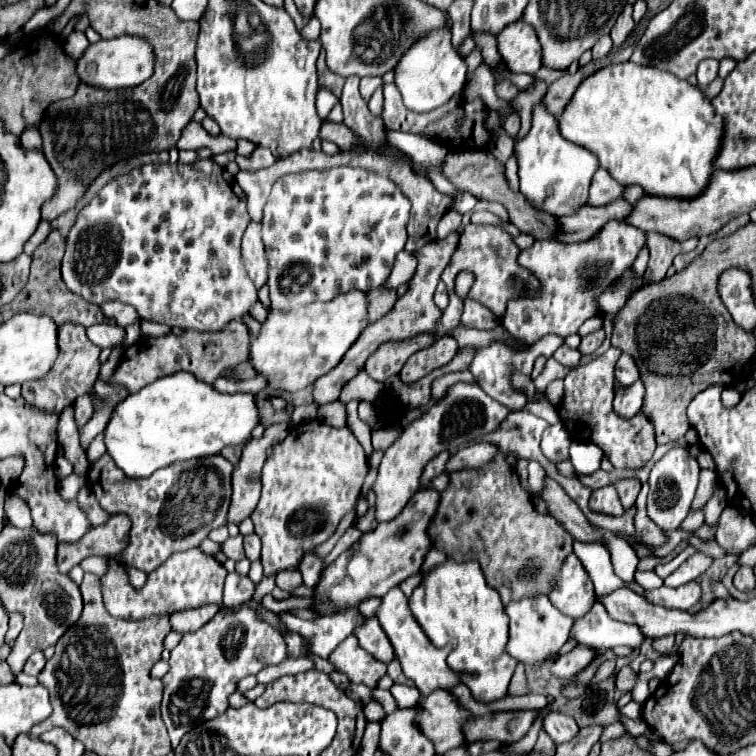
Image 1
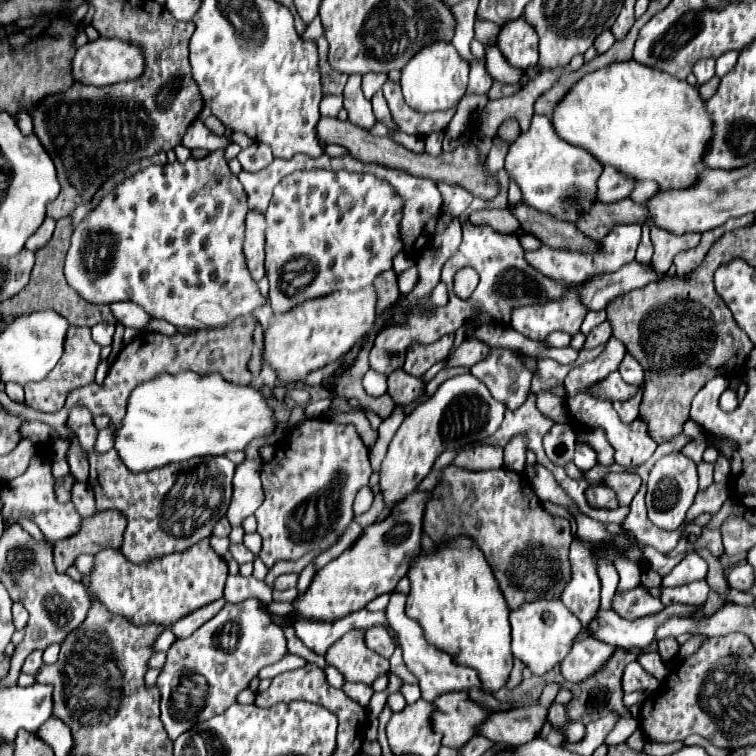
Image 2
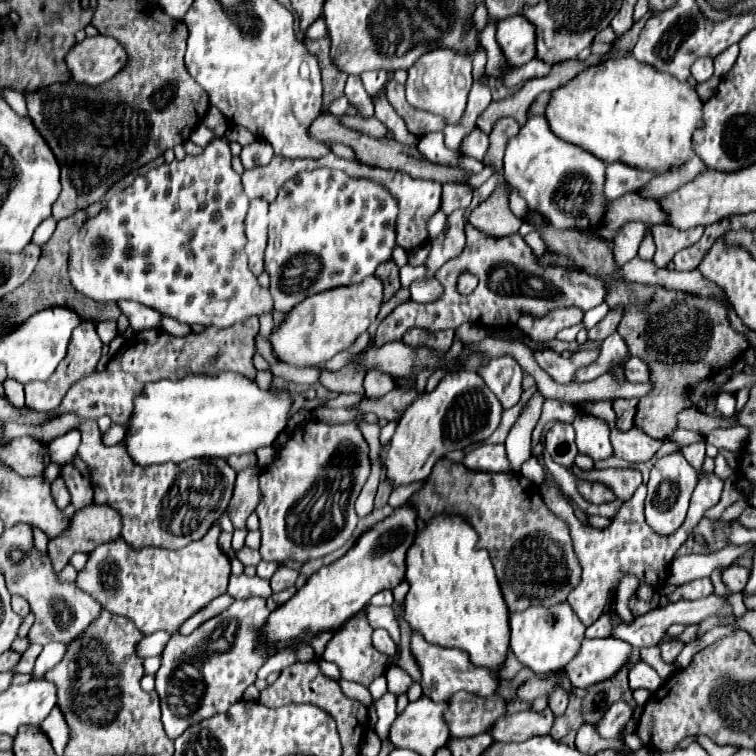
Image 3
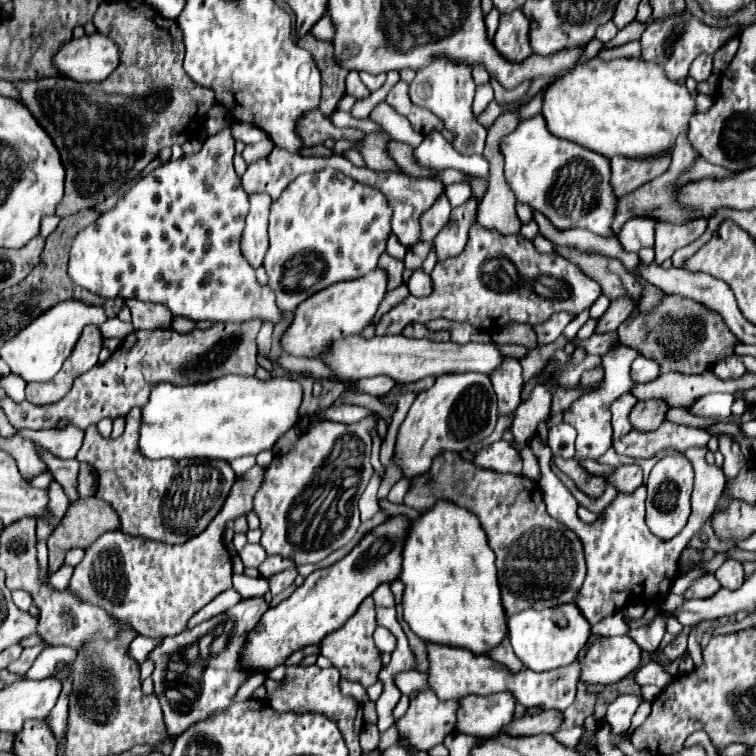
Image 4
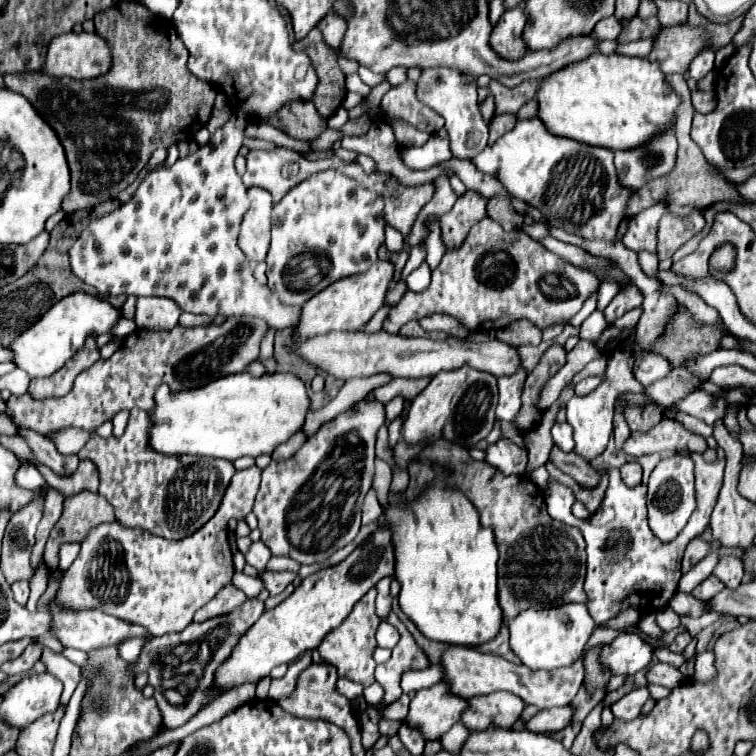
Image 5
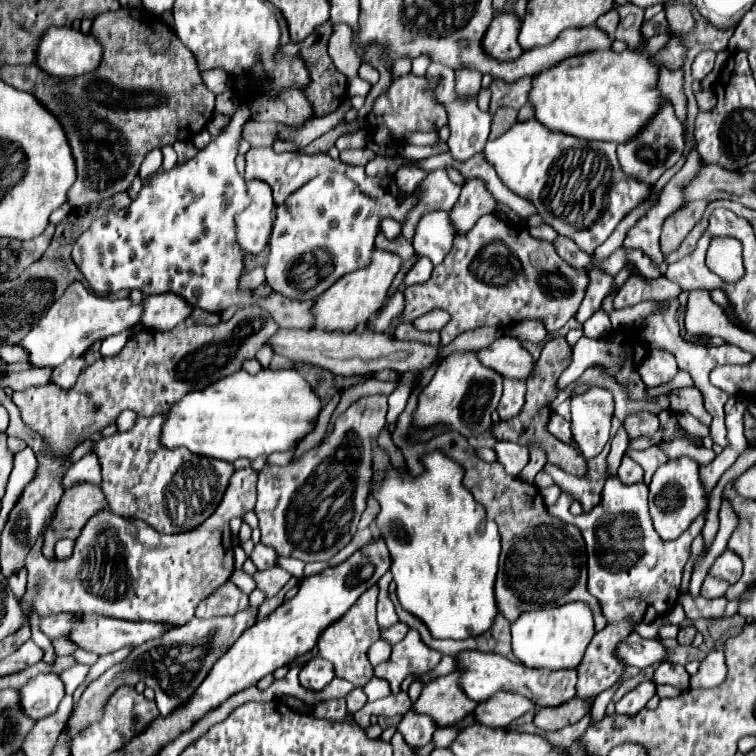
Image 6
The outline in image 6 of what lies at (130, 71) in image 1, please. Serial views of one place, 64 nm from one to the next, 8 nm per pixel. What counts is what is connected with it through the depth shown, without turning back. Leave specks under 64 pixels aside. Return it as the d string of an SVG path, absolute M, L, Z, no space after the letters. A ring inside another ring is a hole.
M50 26L38 42L36 64L50 76L72 78L72 76L82 76L86 72L92 72L92 68L100 64L100 54L102 54L102 48L94 40L94 36L84 34L72 26Z

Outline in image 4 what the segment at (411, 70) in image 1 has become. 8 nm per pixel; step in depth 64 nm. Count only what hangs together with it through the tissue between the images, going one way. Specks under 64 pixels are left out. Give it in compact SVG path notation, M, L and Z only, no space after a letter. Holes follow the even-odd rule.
M438 60L432 68L422 68L416 72L416 78L410 82L410 98L416 106L432 110L438 118L444 120L446 128L454 134L452 146L460 154L482 154L486 142L486 128L476 120L472 112L474 100L474 80L470 68L466 64L448 64L446 60Z

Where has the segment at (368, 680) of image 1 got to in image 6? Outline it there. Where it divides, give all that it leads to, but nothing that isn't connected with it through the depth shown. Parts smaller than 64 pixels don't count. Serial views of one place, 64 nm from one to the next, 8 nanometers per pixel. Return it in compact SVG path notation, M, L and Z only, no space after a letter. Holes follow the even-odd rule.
M374 584L340 620L336 620L336 624L330 624L318 638L318 656L330 660L336 676L352 682L354 686L366 686L366 682L372 678L372 664L366 658L366 650L380 638L380 628L376 624L376 598L378 586Z

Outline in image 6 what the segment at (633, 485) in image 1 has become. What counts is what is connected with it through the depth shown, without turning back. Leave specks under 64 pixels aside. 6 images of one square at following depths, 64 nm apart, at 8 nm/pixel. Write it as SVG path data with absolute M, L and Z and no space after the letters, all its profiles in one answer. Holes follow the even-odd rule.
M624 456L624 458L622 458L622 464L620 464L620 468L618 468L618 478L620 478L624 484L642 482L642 468L640 468L630 456Z

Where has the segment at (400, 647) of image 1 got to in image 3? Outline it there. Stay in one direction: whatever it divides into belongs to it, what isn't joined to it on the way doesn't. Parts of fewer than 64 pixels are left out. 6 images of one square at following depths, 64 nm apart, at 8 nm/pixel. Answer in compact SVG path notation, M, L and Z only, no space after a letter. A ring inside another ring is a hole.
M412 634L412 654L416 656L420 668L422 668L422 692L426 696L432 696L436 702L446 702L456 692L472 692L478 696L492 696L496 694L500 686L500 676L492 668L476 666L470 662L468 654L456 648L442 648L436 644L428 644L420 634Z

